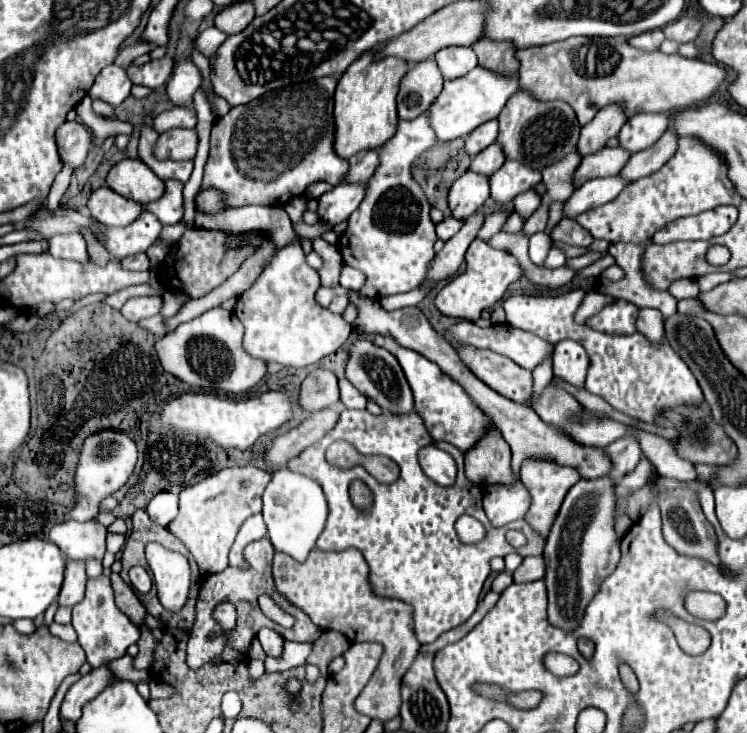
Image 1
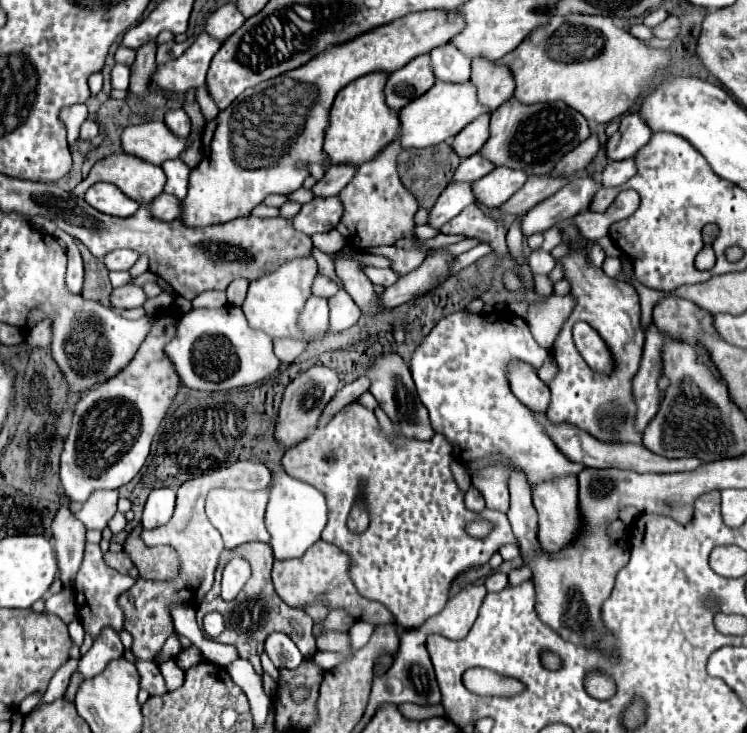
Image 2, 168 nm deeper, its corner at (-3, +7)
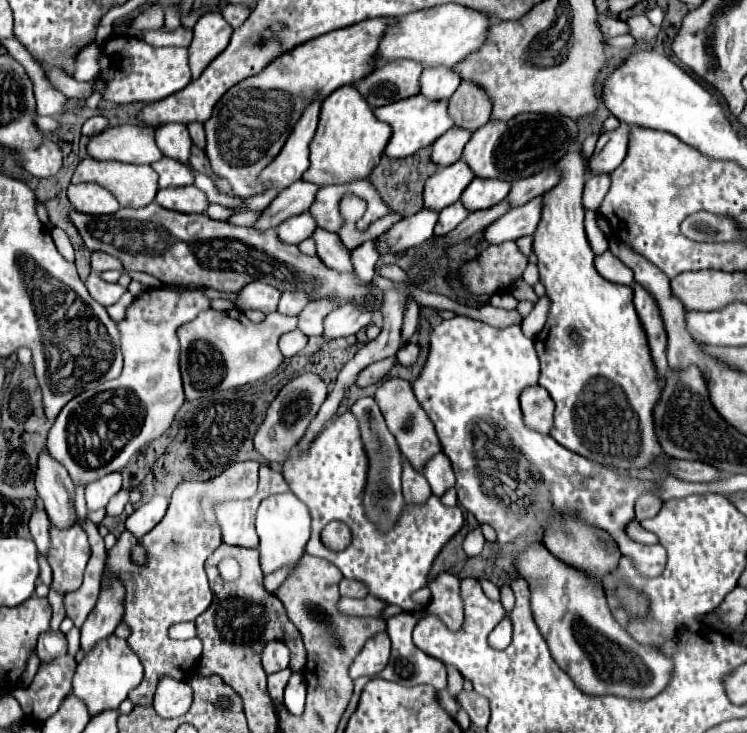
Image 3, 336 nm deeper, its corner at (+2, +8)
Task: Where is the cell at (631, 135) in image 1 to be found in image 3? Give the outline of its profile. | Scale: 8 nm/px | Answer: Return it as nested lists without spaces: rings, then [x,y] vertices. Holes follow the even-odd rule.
[[[620,124],[612,132],[604,132],[598,138],[596,150],[590,158],[590,172],[592,174],[610,174],[620,166],[620,162],[626,156],[630,142],[630,126]]]

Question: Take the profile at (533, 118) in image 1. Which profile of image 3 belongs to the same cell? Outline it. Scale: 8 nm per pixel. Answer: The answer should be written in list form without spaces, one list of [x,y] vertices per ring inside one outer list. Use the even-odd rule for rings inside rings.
[[[518,114],[510,120],[490,120],[466,144],[462,158],[480,178],[514,182],[560,162],[578,138],[578,122],[562,114]]]

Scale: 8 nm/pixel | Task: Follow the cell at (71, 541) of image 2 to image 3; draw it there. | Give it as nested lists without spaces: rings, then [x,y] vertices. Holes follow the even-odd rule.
[[[42,452],[38,460],[36,490],[40,500],[44,502],[52,526],[66,530],[68,526],[76,524],[74,484],[64,466],[60,466],[54,458],[50,458],[48,452]]]

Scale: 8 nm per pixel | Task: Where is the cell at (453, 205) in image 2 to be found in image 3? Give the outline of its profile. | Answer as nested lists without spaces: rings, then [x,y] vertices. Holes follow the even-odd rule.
[[[420,210],[418,214],[400,220],[394,224],[382,238],[376,240],[380,254],[386,252],[402,252],[406,248],[418,246],[424,240],[432,238],[434,226],[438,222],[438,212],[434,210]]]

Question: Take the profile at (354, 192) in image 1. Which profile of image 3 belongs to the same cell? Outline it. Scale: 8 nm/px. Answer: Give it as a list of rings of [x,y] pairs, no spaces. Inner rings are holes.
[[[304,212],[304,214],[298,214],[298,216],[284,220],[278,226],[278,236],[280,236],[280,240],[284,240],[288,244],[300,244],[302,240],[310,238],[316,228],[318,226],[316,226],[316,220],[312,218],[312,214]]]

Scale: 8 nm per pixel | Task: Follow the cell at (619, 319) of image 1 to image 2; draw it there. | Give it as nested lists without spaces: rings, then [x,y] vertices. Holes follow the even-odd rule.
[[[565,223],[561,227],[561,233],[565,235],[571,251],[565,257],[557,259],[557,263],[563,267],[563,279],[571,283],[571,297],[575,299],[575,307],[551,347],[551,357],[555,359],[559,371],[549,381],[551,407],[547,411],[547,419],[551,423],[569,423],[603,443],[641,443],[643,435],[635,431],[633,423],[637,415],[637,405],[631,387],[633,377],[639,371],[643,353],[641,347],[645,341],[645,335],[641,331],[639,296],[629,283],[609,279],[599,267],[593,267],[589,263],[587,243],[575,225]],[[581,283],[585,285],[581,287]],[[575,321],[589,323],[601,335],[601,339],[605,339],[605,345],[609,345],[609,351],[613,353],[611,373],[593,371],[581,359],[571,339],[571,327]]]

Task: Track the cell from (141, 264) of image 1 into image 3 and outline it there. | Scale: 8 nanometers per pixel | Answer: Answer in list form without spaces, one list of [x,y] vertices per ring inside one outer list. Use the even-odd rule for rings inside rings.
[[[92,252],[92,270],[94,272],[104,272],[104,270],[124,270],[122,262],[112,258],[110,254],[104,252]]]

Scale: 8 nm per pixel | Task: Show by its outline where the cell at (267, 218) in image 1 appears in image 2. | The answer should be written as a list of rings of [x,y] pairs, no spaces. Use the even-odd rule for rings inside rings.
[[[317,275],[311,285],[311,295],[317,295],[317,297],[333,297],[337,291],[339,291],[337,285],[323,275]]]

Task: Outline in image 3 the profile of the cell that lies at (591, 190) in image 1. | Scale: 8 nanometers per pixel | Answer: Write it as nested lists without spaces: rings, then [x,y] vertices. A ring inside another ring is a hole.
[[[538,196],[524,206],[512,208],[508,214],[492,222],[492,226],[488,226],[484,232],[486,240],[490,244],[500,244],[506,240],[518,240],[522,236],[532,236],[536,232],[536,226],[540,224],[542,200],[544,196]]]

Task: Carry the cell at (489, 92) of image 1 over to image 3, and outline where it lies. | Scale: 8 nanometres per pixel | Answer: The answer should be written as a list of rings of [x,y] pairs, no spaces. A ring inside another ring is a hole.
[[[416,94],[412,98],[404,98],[400,102],[376,108],[374,114],[392,126],[392,138],[384,152],[390,158],[406,158],[414,152],[418,152],[420,148],[434,144],[444,132],[448,132],[454,126],[452,116],[448,114],[448,100],[428,102],[428,98],[424,98],[424,94]]]

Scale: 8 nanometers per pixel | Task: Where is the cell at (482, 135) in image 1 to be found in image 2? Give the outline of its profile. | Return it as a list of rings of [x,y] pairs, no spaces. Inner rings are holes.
[[[481,115],[473,119],[473,123],[469,123],[465,131],[461,131],[461,135],[453,139],[453,151],[457,151],[461,159],[471,157],[479,153],[479,149],[485,145],[487,135],[489,135],[489,115]]]

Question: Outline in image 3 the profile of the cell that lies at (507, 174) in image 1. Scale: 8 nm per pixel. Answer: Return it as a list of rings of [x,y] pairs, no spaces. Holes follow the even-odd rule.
[[[474,178],[464,194],[462,194],[462,202],[468,210],[484,210],[490,208],[494,204],[498,204],[500,200],[504,200],[510,192],[510,184],[498,178]]]

